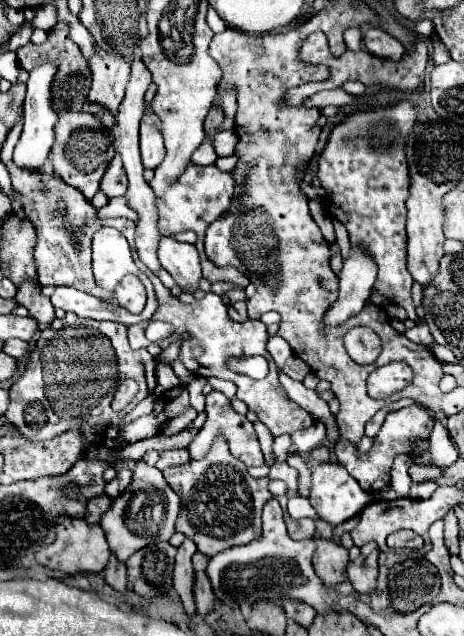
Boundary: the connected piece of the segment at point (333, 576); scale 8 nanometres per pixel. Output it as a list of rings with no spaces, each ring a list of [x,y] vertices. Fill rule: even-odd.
[[[317,540],[313,568],[325,586],[337,586],[345,580],[347,562],[349,554],[341,544],[335,544],[333,540]]]

